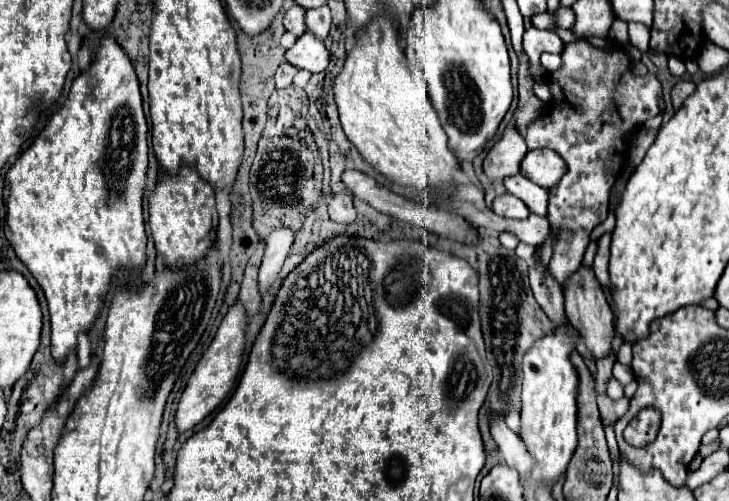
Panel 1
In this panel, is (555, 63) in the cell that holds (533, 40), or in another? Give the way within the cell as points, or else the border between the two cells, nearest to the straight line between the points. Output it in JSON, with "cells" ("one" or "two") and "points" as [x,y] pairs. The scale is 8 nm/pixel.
{"cells":"two","points":[[547,73],[545,69],[541,67],[540,56],[543,53],[554,53],[561,55]]}

